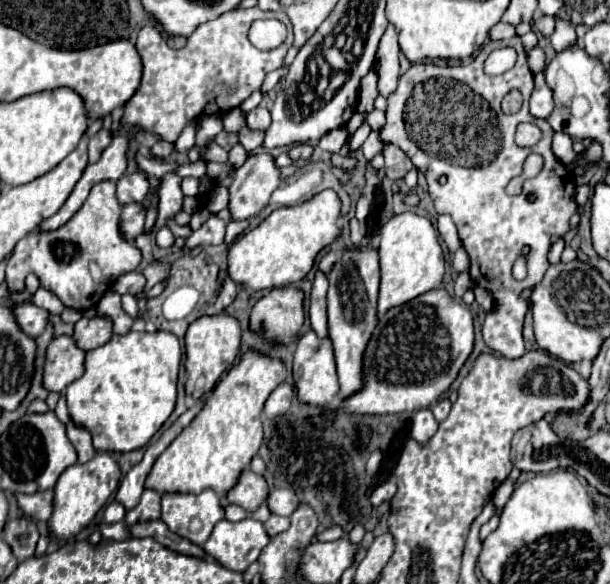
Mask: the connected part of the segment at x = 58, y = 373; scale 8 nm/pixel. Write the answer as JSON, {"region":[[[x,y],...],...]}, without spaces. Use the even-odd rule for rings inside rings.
{"region":[[[58,336],[46,350],[44,386],[50,392],[64,392],[68,384],[84,374],[86,352],[78,348],[72,336]]]}

